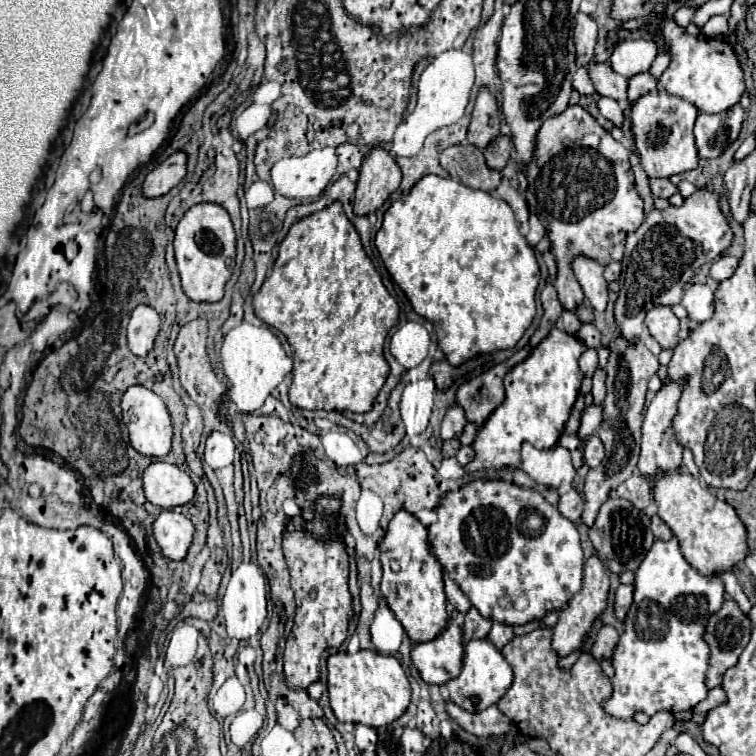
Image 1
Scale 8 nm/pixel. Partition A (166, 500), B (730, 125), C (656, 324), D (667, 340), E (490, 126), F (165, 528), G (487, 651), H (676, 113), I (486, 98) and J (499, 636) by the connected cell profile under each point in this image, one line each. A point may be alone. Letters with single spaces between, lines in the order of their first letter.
A
B
C D
E I
F
G
H
J

